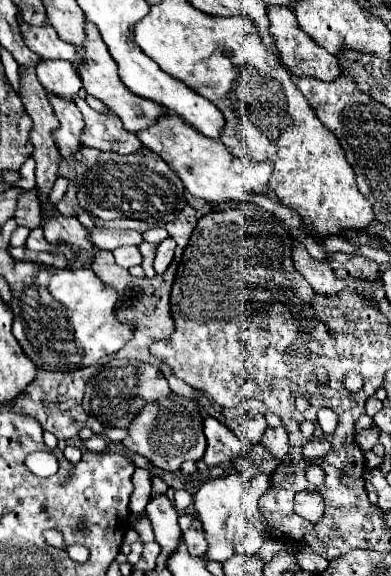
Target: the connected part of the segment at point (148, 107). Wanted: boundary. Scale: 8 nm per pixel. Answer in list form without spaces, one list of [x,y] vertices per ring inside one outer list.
[[[89,20],[85,22],[85,34],[87,34],[85,44],[81,44],[81,48],[79,48],[83,62],[81,62],[81,68],[75,68],[75,70],[81,76],[87,94],[99,98],[111,112],[115,112],[129,132],[135,134],[143,128],[149,128],[163,114],[163,108],[149,100],[141,100],[141,96],[133,96],[133,92],[129,92],[129,88],[125,88],[125,84],[121,84],[121,78],[117,76],[117,64],[113,64],[113,58],[109,56],[105,44],[97,32],[97,26]]]

